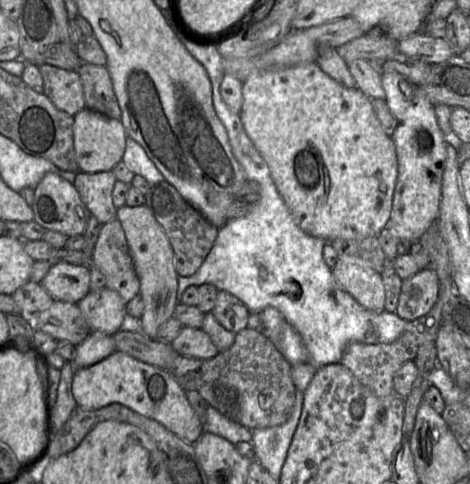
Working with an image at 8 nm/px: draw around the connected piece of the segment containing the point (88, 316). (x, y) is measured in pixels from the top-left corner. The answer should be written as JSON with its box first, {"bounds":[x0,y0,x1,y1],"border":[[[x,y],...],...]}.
{"bounds":[77,286,126,335],"border":[[[105,286],[90,290],[77,305],[91,331],[113,335],[120,330],[126,303],[118,292]]]}

